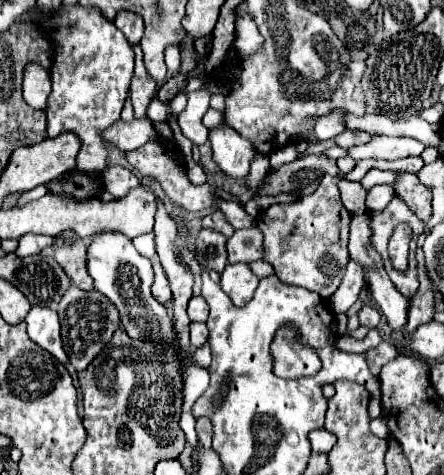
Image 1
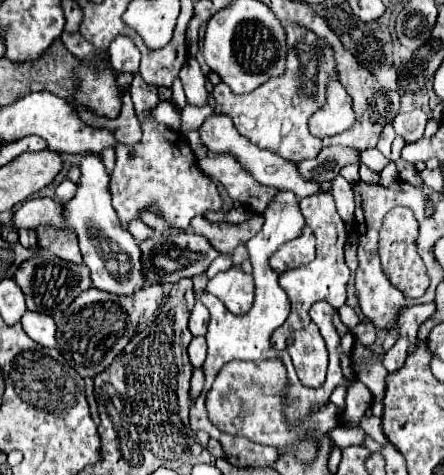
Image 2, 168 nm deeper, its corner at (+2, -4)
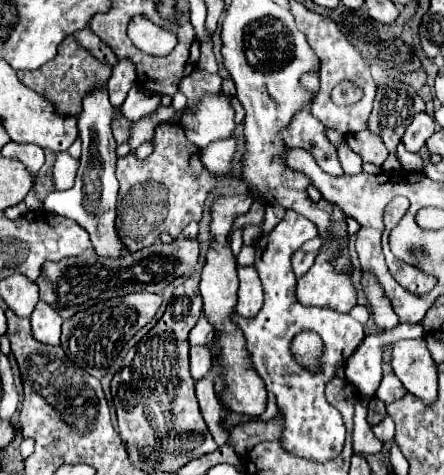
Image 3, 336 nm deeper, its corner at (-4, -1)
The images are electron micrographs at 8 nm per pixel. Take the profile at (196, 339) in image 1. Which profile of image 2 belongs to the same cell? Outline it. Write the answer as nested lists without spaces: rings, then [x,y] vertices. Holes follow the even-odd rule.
[[[192,338],[190,346],[188,346],[188,356],[190,356],[190,364],[194,368],[200,368],[206,360],[206,340],[204,338]]]

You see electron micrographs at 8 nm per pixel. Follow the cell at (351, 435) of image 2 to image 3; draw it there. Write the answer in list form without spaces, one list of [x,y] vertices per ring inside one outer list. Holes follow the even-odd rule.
[[[386,415],[386,419],[382,419],[380,423],[372,425],[372,433],[380,439],[380,441],[390,441],[394,437],[394,421]]]

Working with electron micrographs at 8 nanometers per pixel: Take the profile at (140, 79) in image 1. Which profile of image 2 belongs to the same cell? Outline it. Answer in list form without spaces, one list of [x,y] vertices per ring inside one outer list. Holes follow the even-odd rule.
[[[140,74],[134,76],[130,86],[130,96],[136,108],[136,116],[142,124],[144,136],[140,144],[116,148],[116,168],[110,174],[110,192],[112,206],[128,230],[132,220],[140,220],[140,212],[150,206],[160,208],[160,218],[164,218],[170,226],[168,232],[186,232],[190,220],[208,210],[220,210],[222,200],[216,184],[198,168],[196,156],[188,144],[188,138],[168,126],[154,122],[148,116],[148,110],[158,104],[158,90],[142,80]]]

